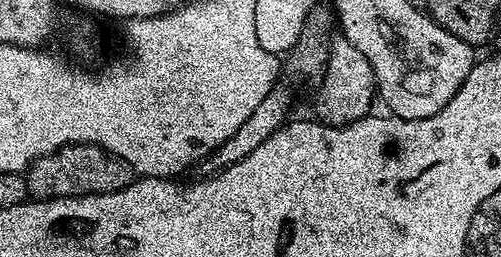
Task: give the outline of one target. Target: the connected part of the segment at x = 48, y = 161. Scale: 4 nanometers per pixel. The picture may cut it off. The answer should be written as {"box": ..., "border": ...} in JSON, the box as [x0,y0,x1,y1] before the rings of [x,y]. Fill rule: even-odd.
{"box":[25,145,136,199],"border":[[[65,145],[55,153],[44,155],[30,164],[25,174],[26,186],[30,191],[30,197],[34,199],[45,199],[47,197],[83,197],[89,193],[111,193],[128,187],[136,180],[134,168],[124,159],[114,157],[101,149],[99,145]]]}

